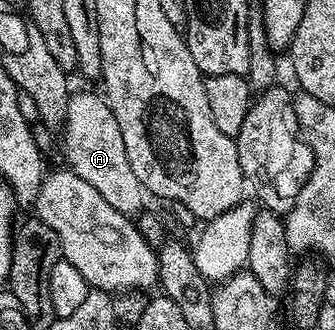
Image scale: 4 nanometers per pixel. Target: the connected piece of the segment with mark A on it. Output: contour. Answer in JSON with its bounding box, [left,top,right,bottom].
[62,93,144,216]

